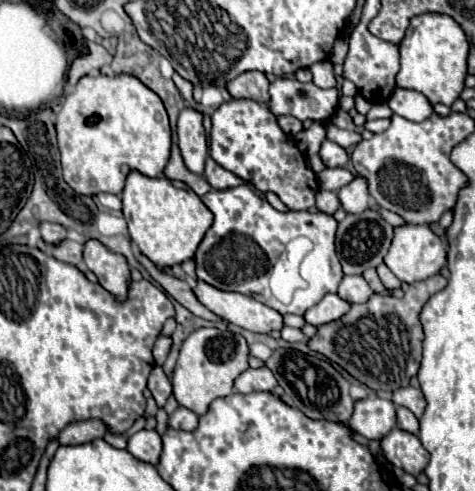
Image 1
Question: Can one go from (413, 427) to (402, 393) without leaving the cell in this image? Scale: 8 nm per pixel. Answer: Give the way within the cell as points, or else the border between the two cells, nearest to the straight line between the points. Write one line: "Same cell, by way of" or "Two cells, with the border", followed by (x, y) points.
Two cells, with the border (396, 407), (404, 406), (405, 408), (408, 408), (419, 419)

